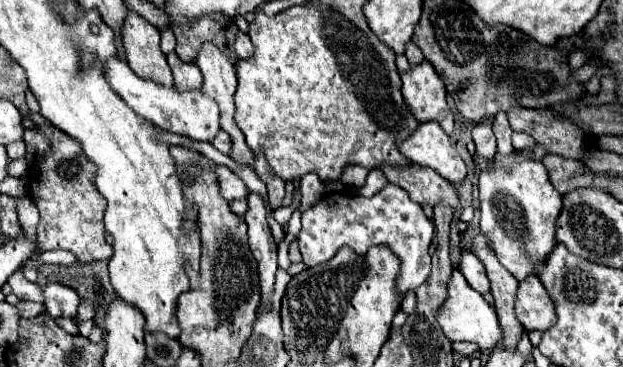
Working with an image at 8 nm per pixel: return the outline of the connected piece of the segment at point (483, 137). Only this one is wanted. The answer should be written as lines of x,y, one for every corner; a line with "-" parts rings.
478,123
472,129
472,141
476,145
476,153
478,155
482,155
486,159
492,159
494,157
494,153
496,153
496,137
494,137
490,125

